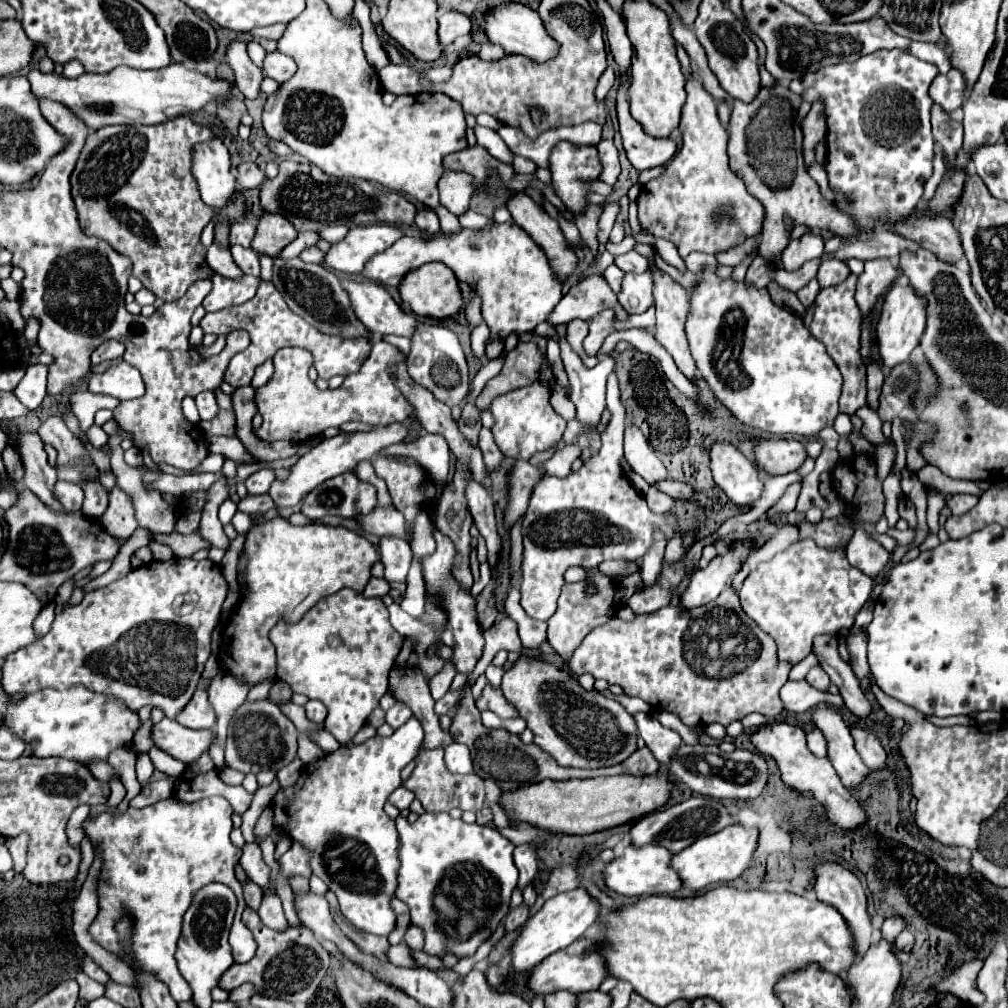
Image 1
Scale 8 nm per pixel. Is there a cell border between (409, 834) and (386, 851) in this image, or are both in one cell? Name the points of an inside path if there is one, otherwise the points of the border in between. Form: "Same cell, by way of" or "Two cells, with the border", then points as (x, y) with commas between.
Two cells, with the border (394, 897), (395, 890), (397, 887), (397, 872), (400, 868), (400, 860), (397, 854), (399, 849), (399, 835), (398, 830), (395, 826), (395, 821)

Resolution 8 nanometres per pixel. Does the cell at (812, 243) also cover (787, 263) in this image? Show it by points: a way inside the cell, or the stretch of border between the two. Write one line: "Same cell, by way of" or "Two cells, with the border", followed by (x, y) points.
Same cell, by way of (801, 256)

